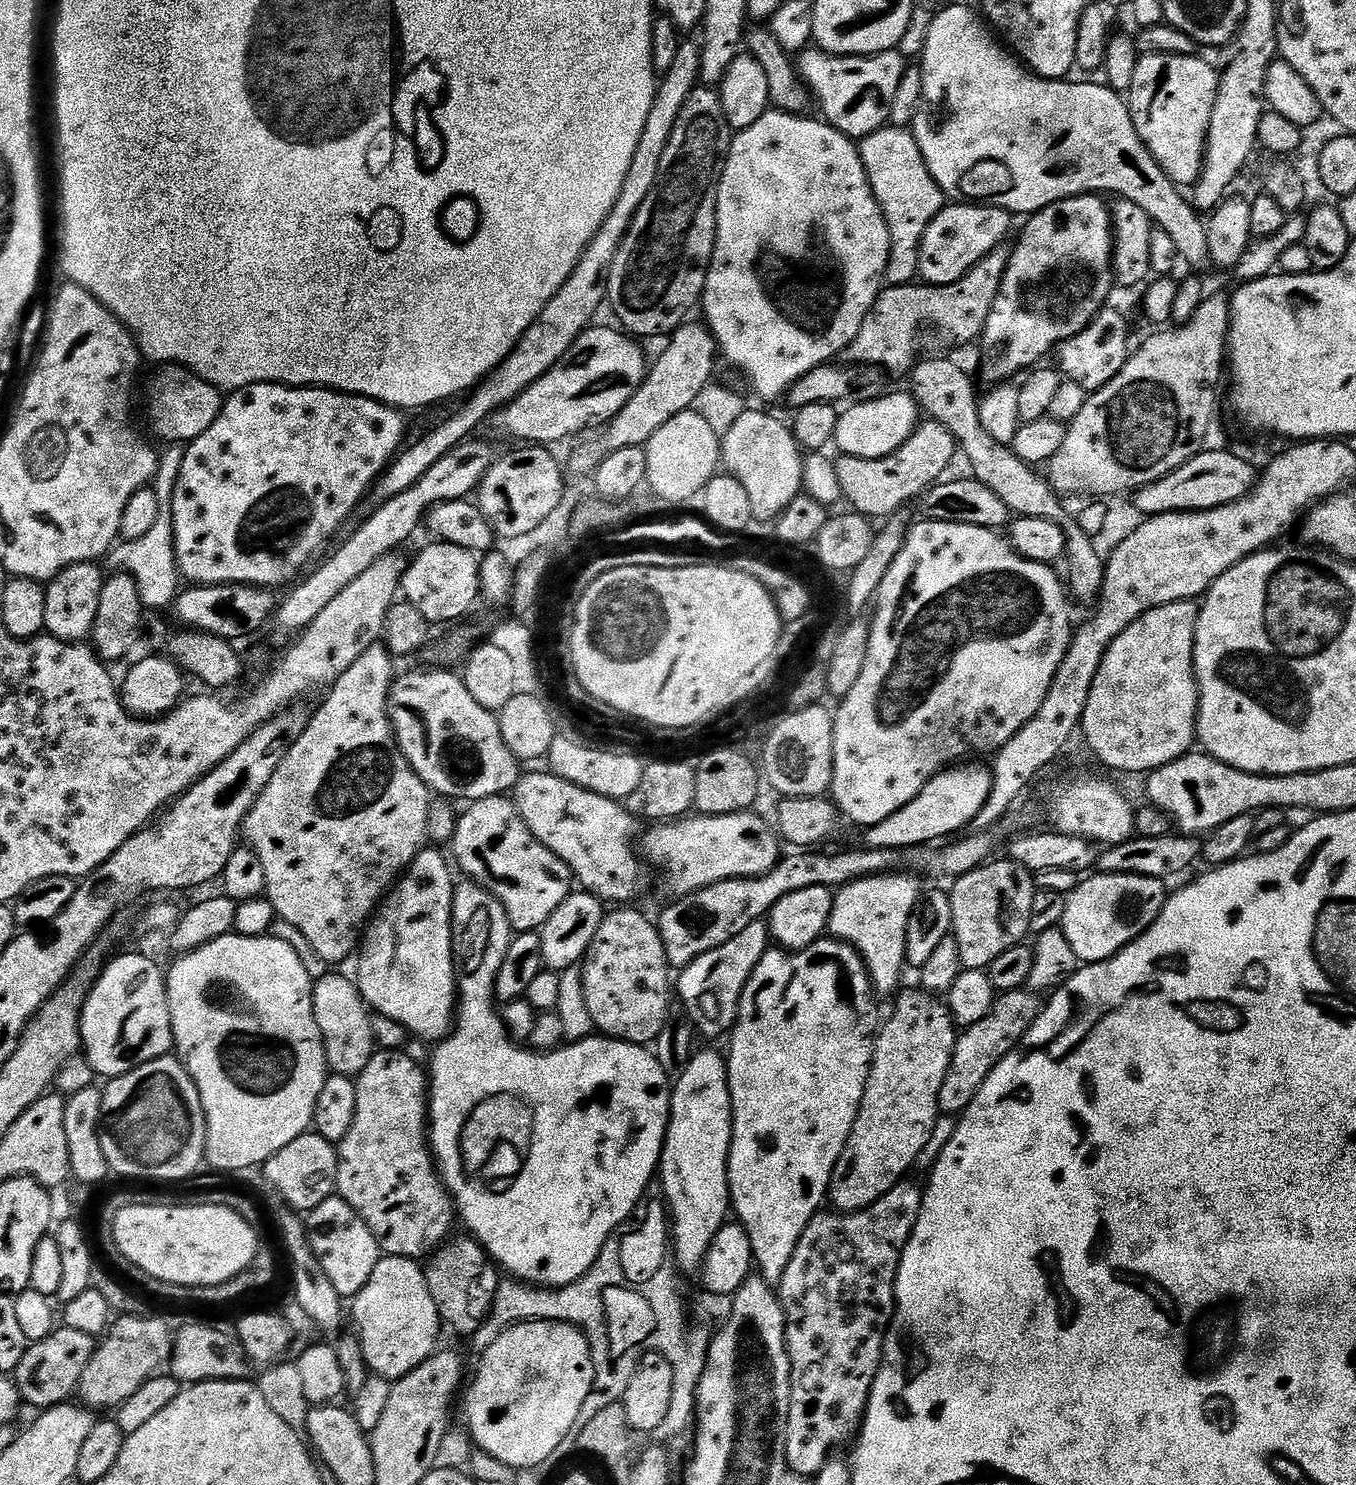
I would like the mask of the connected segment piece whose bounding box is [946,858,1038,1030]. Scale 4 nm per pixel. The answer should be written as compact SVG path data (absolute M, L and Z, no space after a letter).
M1011 858L993 859L980 868L970 870L970 874L955 877L953 888L950 888L948 897L950 898L950 910L952 911L952 931L951 935L958 942L958 954L962 958L965 971L961 972L958 982L948 992L946 1003L949 1010L952 1011L952 1020L955 1022L957 1029L963 1030L974 1026L974 1022L982 1022L986 1014L994 1006L998 995L996 988L990 982L986 970L1001 954L1006 954L1014 946L1025 943L1029 939L1030 933L1030 909L1034 906L1034 894L1038 890L1038 884L1035 884L1033 873L1029 872L1018 862Z

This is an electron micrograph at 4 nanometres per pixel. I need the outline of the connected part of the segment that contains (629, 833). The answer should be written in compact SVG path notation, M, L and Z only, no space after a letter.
M550 770L544 772L525 771L514 789L514 803L518 814L526 822L530 834L546 846L546 850L554 853L562 862L566 862L572 871L575 883L591 896L612 906L628 906L632 900L640 900L652 888L653 869L642 859L641 853L632 843L637 843L636 827L638 821L629 814L621 801L602 798L602 794L594 794L590 790L582 790L582 786L574 786L574 782L566 782L566 778L558 778Z

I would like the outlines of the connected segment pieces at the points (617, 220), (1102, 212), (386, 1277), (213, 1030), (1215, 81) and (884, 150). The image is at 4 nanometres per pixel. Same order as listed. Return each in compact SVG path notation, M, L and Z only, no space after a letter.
M684 42L678 51L671 53L672 65L665 76L663 73L659 77L656 97L650 106L650 114L646 114L646 126L642 130L642 138L638 138L638 150L634 150L634 162L630 162L630 170L626 174L626 182L622 182L618 202L614 202L606 222L602 222L598 234L594 234L594 238L586 246L570 278L566 278L558 294L554 294L554 298L546 302L542 314L538 314L536 321L525 330L513 352L500 363L499 368L484 377L479 387L463 401L465 404L449 420L444 420L437 428L430 429L421 440L416 440L413 444L411 441L380 473L379 480L370 490L373 505L390 502L390 498L398 498L398 494L410 490L410 486L414 486L414 482L418 482L418 478L422 478L422 474L426 474L426 470L430 470L430 466L438 462L438 458L450 454L450 450L454 450L464 441L473 439L479 433L476 431L491 421L492 415L514 402L514 398L518 398L518 394L525 392L531 384L538 382L538 378L550 371L560 361L562 354L566 354L566 350L574 346L579 336L587 328L593 327L595 320L592 319L599 314L603 304L605 307L608 300L608 283L620 243L626 238L636 211L642 206L642 202L646 202L658 182L662 154L666 154L666 146L670 146L670 134L674 134L674 126L678 122L678 114L682 114L682 106L686 106L686 102L701 83L700 51L699 43Z
M1096 194L1087 196L1075 196L1074 198L1066 198L1060 200L1056 204L1051 204L1043 208L1041 212L1033 212L1027 217L1028 225L1020 232L1020 241L1016 244L1016 249L1011 249L1008 265L1006 266L1006 274L1002 280L1002 286L998 290L998 298L994 298L994 306L990 318L986 318L986 326L984 333L980 335L978 347L980 347L980 372L989 380L989 385L1003 385L1005 382L1011 381L1011 376L1019 377L1025 370L1032 370L1041 363L1040 360L1048 351L1059 349L1060 345L1066 343L1070 338L1074 338L1078 334L1082 334L1082 330L1086 330L1086 326L1090 326L1098 313L1103 312L1109 303L1108 295L1114 289L1114 277L1112 275L1112 250L1114 247L1114 237L1112 235L1112 213L1109 205L1103 204L1101 197Z
M385 1255L374 1266L370 1282L354 1297L350 1312L356 1315L360 1348L368 1363L368 1372L383 1380L398 1381L426 1362L437 1351L442 1321L424 1277L425 1269L417 1261Z
M229 934L211 940L209 944L204 944L192 952L185 952L177 960L180 961L172 969L169 967L166 972L172 1038L175 1051L184 1069L190 1074L202 1102L206 1118L204 1159L207 1167L217 1168L220 1172L244 1172L255 1164L256 1167L263 1166L274 1154L278 1154L278 1150L282 1150L282 1146L294 1142L294 1138L298 1138L313 1127L312 1119L318 1106L318 1094L322 1094L322 1086L330 1075L326 1050L322 1042L322 1030L318 1030L318 1018L314 1018L313 978L306 970L306 966L302 966L302 958L298 958L298 954L294 954L294 950L286 946L286 942L274 938L271 934L266 936Z
M1153 52L1151 54L1141 55L1138 62L1138 70L1134 70L1133 85L1126 96L1126 103L1131 111L1131 118L1134 126L1138 130L1138 134L1142 138L1144 145L1150 150L1150 154L1154 154L1154 158L1158 162L1158 166L1162 166L1162 170L1169 178L1178 186L1195 185L1196 179L1200 177L1200 171L1204 168L1204 146L1208 142L1208 127L1210 126L1210 114L1214 110L1214 102L1216 101L1216 91L1220 85L1220 77L1217 69L1212 69L1204 60L1199 60L1199 55L1178 56L1167 52Z
M885 126L859 141L860 157L874 198L890 230L890 258L884 271L889 285L913 283L920 275L920 251L926 226L946 207L946 197L922 158L916 137L906 128Z

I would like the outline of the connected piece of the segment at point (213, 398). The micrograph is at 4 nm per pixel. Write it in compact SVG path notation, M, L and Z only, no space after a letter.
M165 364L152 380L152 389L148 392L148 420L152 428L168 440L169 445L183 444L196 440L220 417L224 408L225 397L221 389L215 388L200 376L195 376L188 368L180 364Z

